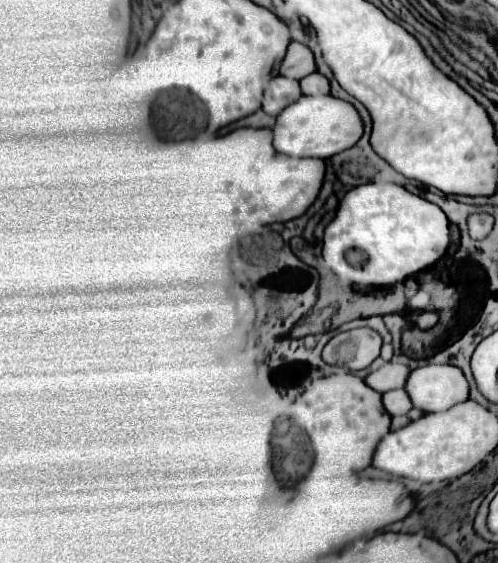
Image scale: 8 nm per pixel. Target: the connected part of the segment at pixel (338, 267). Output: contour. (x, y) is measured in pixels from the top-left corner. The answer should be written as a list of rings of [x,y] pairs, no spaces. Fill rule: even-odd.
[[[365,183],[345,193],[345,197],[339,201],[335,209],[335,217],[325,227],[323,233],[323,261],[329,271],[333,271],[339,279],[349,281],[355,289],[361,289],[365,285],[393,285],[399,283],[429,265],[433,265],[439,257],[445,255],[449,247],[449,221],[445,213],[425,201],[419,195],[409,193],[407,189],[395,185],[395,183]],[[359,249],[367,255],[367,261],[361,267],[355,267],[347,261],[347,251]]]

